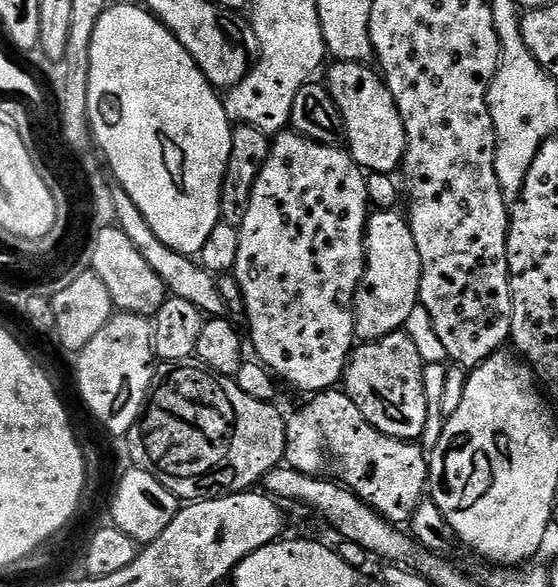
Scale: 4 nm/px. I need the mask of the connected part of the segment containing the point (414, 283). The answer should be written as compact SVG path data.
M376 210L369 215L368 232L364 235L364 273L356 291L356 340L367 342L386 338L386 334L401 331L414 311L414 306L420 302L420 279L422 278L422 258L418 258L418 246L414 242L412 227L403 215L396 210Z

